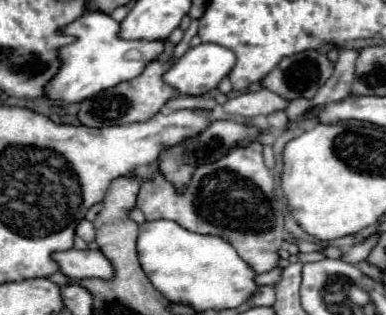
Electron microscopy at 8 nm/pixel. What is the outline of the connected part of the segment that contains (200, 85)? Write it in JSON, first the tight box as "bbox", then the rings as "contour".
{"bbox":[163,44,235,96],"contour":[[[199,44],[197,48],[189,48],[185,56],[173,62],[173,68],[163,76],[163,80],[173,86],[179,94],[189,94],[189,96],[201,96],[207,94],[209,90],[215,90],[219,82],[229,76],[229,72],[235,66],[235,54],[231,50],[217,46],[217,44]]]}

